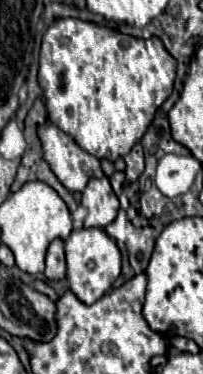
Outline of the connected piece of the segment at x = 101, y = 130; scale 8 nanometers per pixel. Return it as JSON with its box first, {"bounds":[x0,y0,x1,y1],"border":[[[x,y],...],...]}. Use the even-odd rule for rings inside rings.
{"bounds":[39,18,177,162],"border":[[[59,18],[53,22],[41,40],[39,52],[39,86],[43,88],[43,100],[47,106],[47,120],[61,132],[69,134],[83,150],[99,159],[115,162],[129,154],[129,150],[141,140],[151,124],[157,108],[172,93],[176,78],[177,61],[163,46],[159,38],[135,38],[85,22],[79,18]]]}

